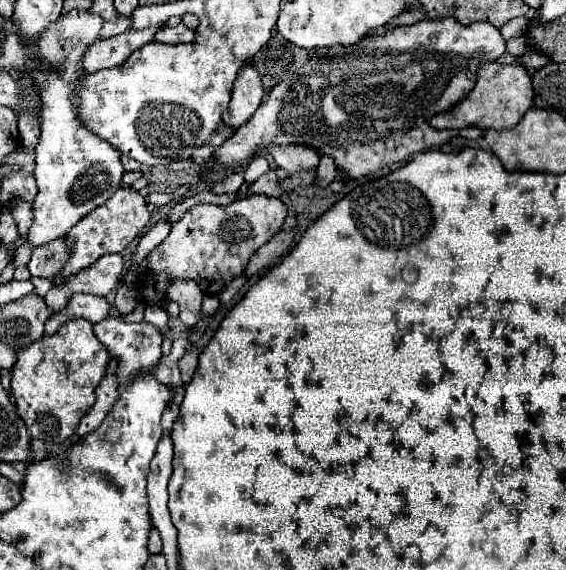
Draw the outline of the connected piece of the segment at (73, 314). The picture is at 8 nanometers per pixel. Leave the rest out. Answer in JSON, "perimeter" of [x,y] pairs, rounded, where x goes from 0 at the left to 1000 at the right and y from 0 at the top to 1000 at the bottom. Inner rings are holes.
{"perimeter":[[[129,516],[122,533],[115,537],[115,544],[94,551],[80,565],[80,589],[97,586],[104,579],[104,572],[125,558],[150,558],[161,568],[168,568],[168,565],[178,565],[189,554],[189,547],[193,547],[193,533],[186,523],[175,523],[164,516]]]}

